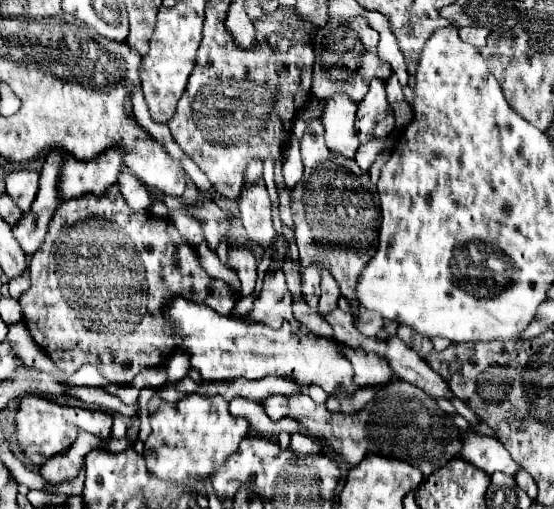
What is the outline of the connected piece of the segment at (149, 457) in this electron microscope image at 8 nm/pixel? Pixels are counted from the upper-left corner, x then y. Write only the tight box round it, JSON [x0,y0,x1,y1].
[143,394,249,492]

